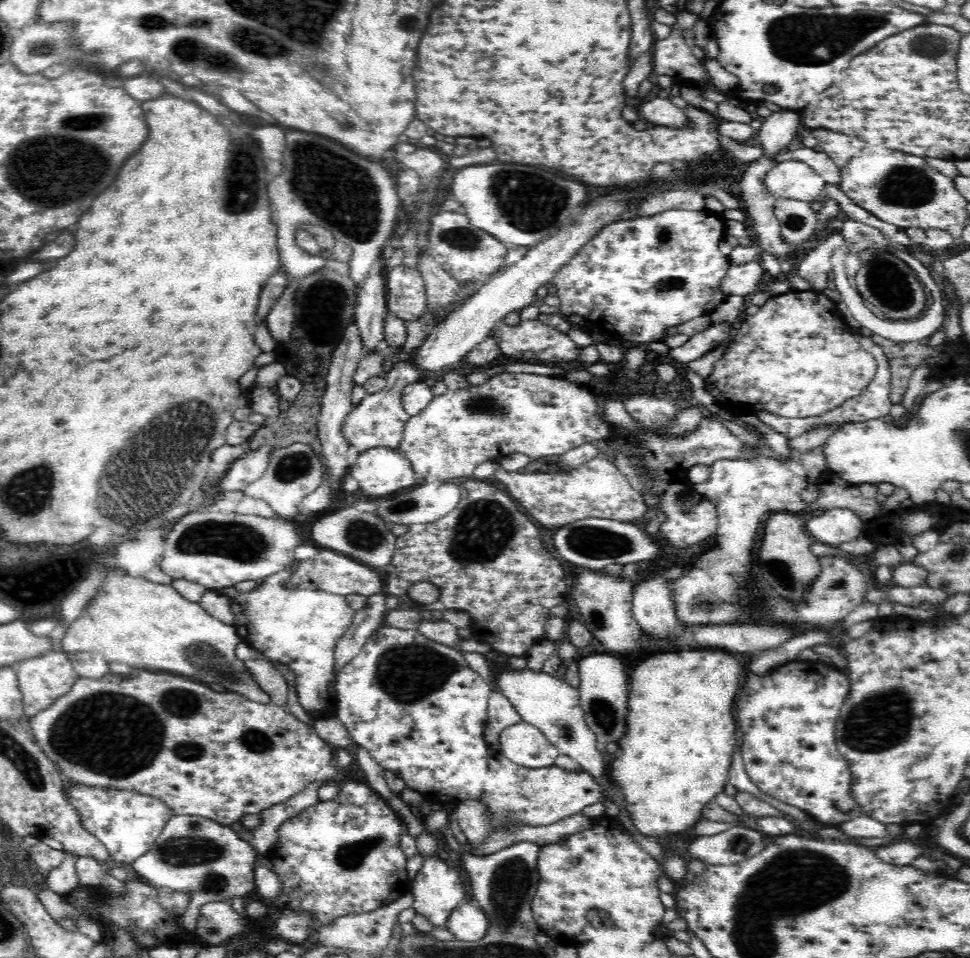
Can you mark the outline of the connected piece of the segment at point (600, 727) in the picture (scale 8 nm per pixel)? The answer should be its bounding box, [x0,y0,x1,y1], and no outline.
[574,651,629,746]

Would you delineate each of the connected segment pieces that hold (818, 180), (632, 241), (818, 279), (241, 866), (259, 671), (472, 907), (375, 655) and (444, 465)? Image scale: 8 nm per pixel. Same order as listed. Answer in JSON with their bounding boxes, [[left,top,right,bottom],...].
[[764,160,827,202],[550,209,730,343],[793,232,846,286],[131,814,258,935],[244,658,288,710],[445,900,491,941],[334,624,496,805],[397,373,614,484]]

